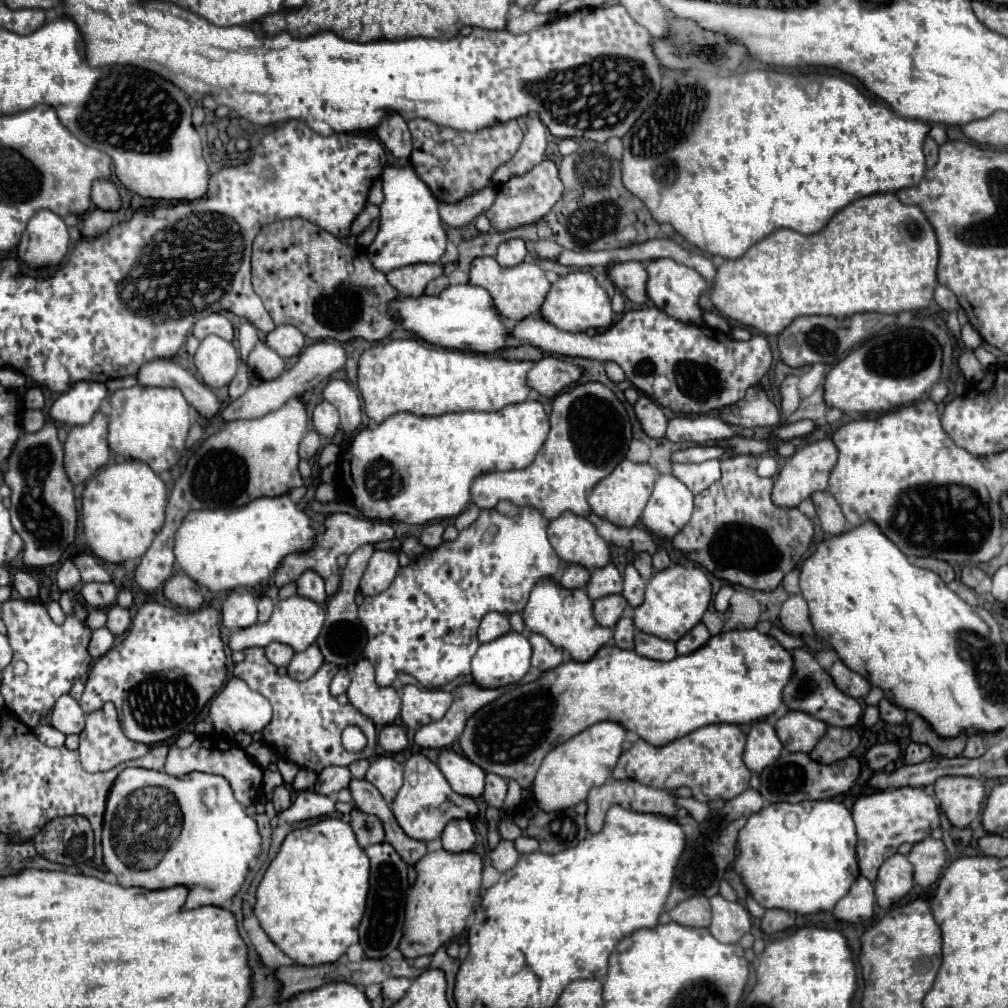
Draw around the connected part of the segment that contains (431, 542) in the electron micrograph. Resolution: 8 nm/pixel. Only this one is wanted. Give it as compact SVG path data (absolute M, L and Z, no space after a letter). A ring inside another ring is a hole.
M430 523L430 525L424 527L424 531L420 535L420 543L428 549L436 549L444 543L442 535L444 535L444 527L440 523Z

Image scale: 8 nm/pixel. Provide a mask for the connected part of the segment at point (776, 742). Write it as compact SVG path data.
M766 721L752 723L748 733L744 763L752 773L762 773L768 765L772 765L782 753L782 743L776 735L776 729Z

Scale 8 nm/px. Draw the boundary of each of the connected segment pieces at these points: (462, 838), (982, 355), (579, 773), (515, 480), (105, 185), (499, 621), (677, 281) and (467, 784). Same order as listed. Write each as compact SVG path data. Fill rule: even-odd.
M468 819L450 821L444 827L444 833L442 833L440 839L442 839L442 847L450 853L472 851L474 843L476 843L476 835L474 835L474 829L472 829Z
M978 347L978 349L974 349L974 355L976 355L976 359L988 369L988 367L994 367L996 363L998 363L998 359L996 359L996 355L992 355L990 351L984 351L984 347Z
M612 721L596 723L582 733L574 735L566 743L554 747L542 761L538 775L534 779L534 799L542 811L560 811L578 805L588 797L592 787L600 787L610 779L612 769L622 753L626 729Z
M584 383L578 385L566 393L560 393L554 403L552 403L552 413L550 413L550 433L542 449L538 451L536 459L532 465L524 469L512 469L512 471L492 471L486 475L480 475L472 483L472 501L480 509L492 509L498 501L512 501L518 507L536 507L540 513L544 513L546 519L558 519L564 511L572 511L580 517L590 515L590 505L588 505L588 493L602 481L606 479L616 465L626 457L628 445L632 441L632 427L626 415L626 409L622 401L602 383Z
M96 181L92 187L92 201L102 211L120 211L122 199L118 195L118 189L110 181Z
M488 613L482 623L480 623L480 629L478 629L478 635L480 635L480 643L490 643L506 633L510 633L510 621L508 617L504 617L502 613Z
M672 259L650 261L646 269L648 269L648 297L658 309L664 309L670 317L676 317L678 321L704 325L704 319L702 319L704 311L700 307L700 295L708 289L708 283L704 281L700 273Z
M442 751L438 759L438 767L444 773L444 777L448 779L450 787L458 795L472 797L472 799L478 799L482 795L486 773L480 767L472 765L466 757L454 751Z

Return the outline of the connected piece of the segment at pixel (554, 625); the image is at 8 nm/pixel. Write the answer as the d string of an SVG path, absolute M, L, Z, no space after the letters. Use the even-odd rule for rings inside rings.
M540 581L532 593L530 593L530 601L522 611L526 629L530 633L538 633L542 637L546 637L554 647L564 649L570 653L570 657L574 661L590 661L596 651L608 643L612 643L612 631L606 627L600 627L594 619L594 611L592 611L592 601L586 595L584 589L572 589L566 591L560 585L554 585L554 581ZM562 593L570 593L570 595L562 595Z

